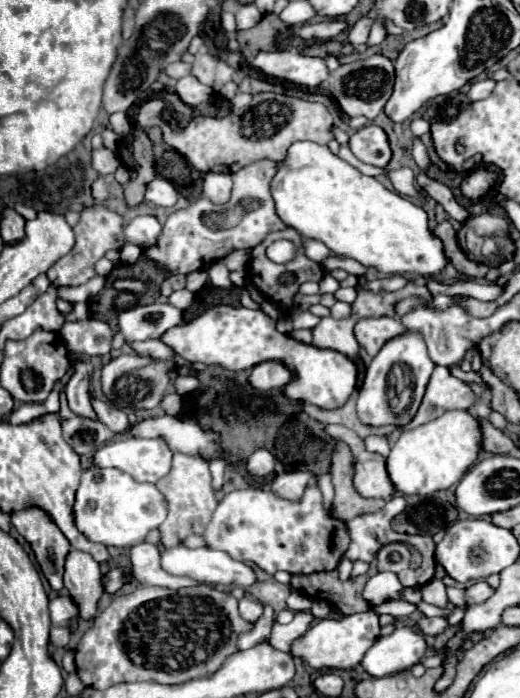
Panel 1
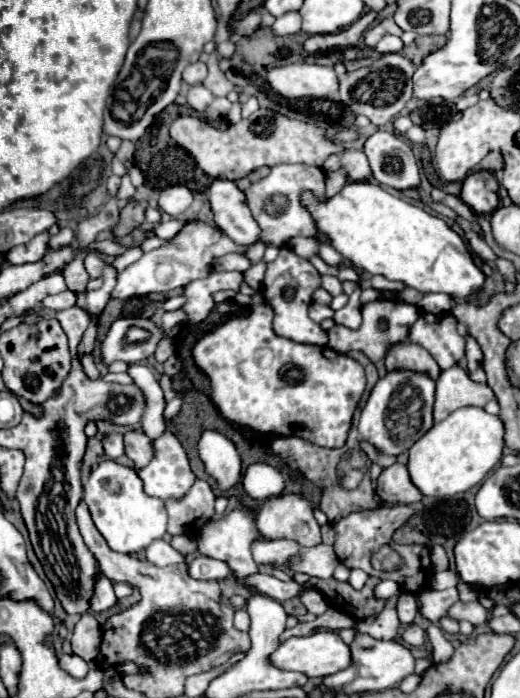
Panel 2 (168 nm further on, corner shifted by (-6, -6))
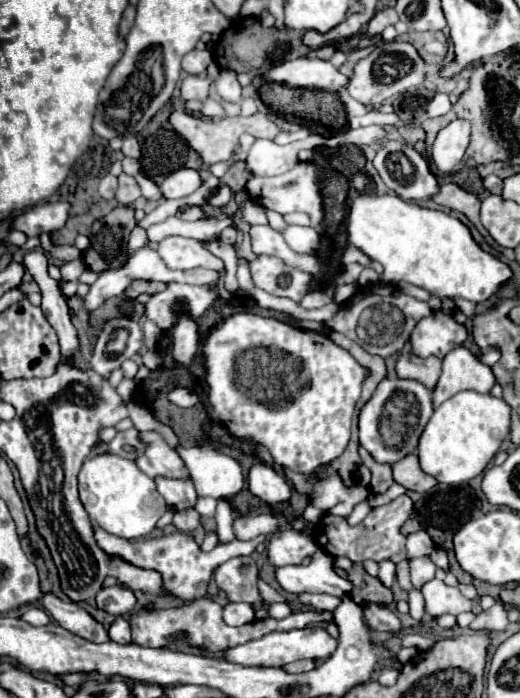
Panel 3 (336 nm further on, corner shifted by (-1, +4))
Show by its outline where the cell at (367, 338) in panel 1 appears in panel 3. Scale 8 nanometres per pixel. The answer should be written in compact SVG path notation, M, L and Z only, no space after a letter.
M413 353L411 355L399 355L397 375L401 379L415 379L415 381L423 383L429 391L433 391L437 385L437 379L441 375L441 359L437 359L437 357L419 359Z

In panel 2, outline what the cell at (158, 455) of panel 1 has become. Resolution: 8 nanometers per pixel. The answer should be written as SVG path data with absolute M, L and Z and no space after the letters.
M176 397L172 401L166 403L166 409L164 409L164 423L166 423L166 431L152 441L152 449L154 449L154 455L152 455L152 461L142 467L142 469L136 469L136 473L140 475L142 483L144 483L144 493L146 495L152 495L152 497L160 497L160 499L180 499L194 483L194 473L190 471L190 465L188 465L188 457L180 445L180 441L174 437L174 433L170 431L170 423L172 419L178 415L182 407L182 399Z

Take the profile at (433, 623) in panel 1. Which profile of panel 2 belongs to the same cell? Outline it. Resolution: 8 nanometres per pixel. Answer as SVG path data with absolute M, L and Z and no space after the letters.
M412 623L412 625L408 625L408 627L406 627L406 631L404 631L402 639L404 639L408 645L420 647L420 645L424 645L424 641L426 641L426 631L424 631L422 627L418 627L416 623Z

